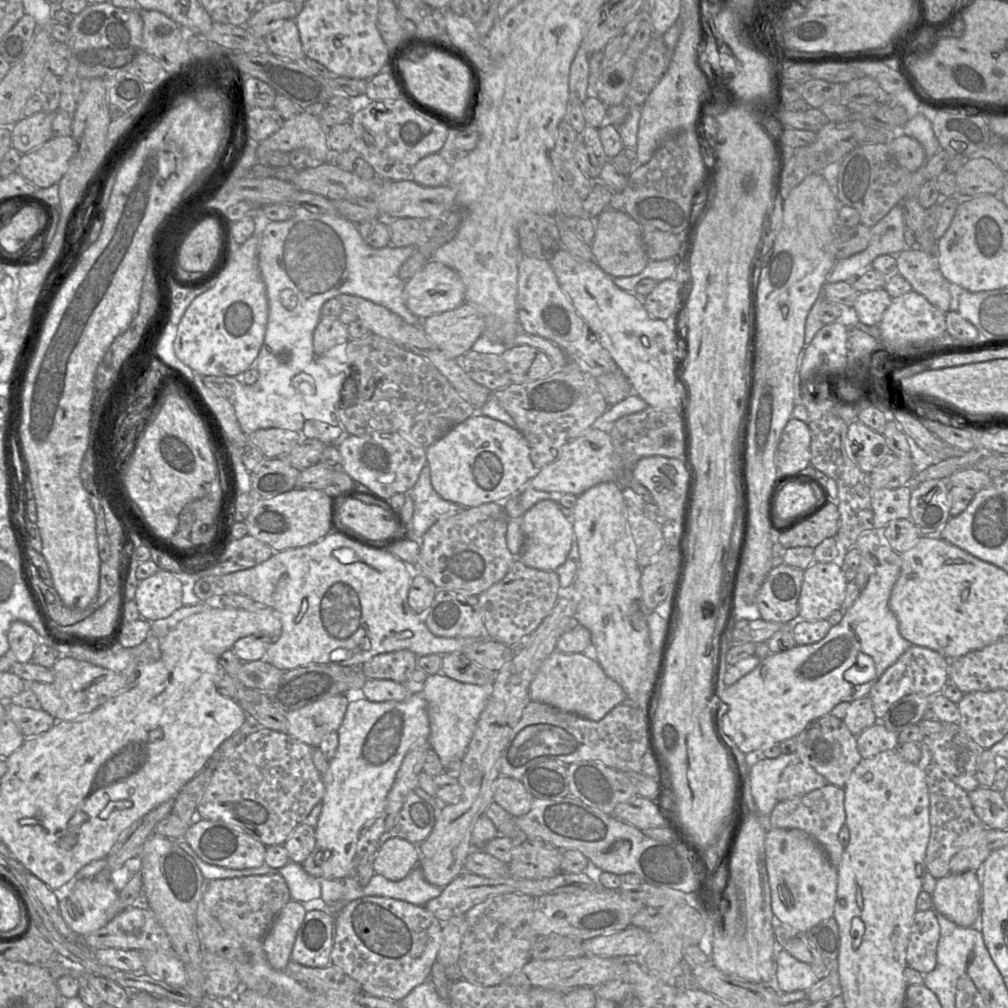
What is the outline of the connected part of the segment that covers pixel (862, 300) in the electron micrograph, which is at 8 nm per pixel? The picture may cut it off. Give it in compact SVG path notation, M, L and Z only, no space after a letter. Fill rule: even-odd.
M885 288L858 294L854 308L859 322L867 326L878 326L892 298Z

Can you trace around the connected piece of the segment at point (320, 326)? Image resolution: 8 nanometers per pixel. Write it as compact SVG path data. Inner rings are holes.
M321 316L313 333L313 350L322 355L332 347L347 342L350 338L347 326L336 316Z

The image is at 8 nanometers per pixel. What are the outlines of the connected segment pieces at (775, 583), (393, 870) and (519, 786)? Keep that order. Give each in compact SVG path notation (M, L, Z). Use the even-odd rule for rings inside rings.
M776 562L756 595L757 611L761 619L788 623L797 617L803 577L804 570Z
M391 838L377 851L373 869L391 881L405 878L419 863L418 845L402 838Z
M500 775L494 783L493 800L516 818L530 811L533 796L519 779Z

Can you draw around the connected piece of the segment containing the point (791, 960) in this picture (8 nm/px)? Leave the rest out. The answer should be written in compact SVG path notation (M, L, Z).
M783 948L776 954L775 986L782 992L807 991L819 979L814 975L811 965L801 962Z

